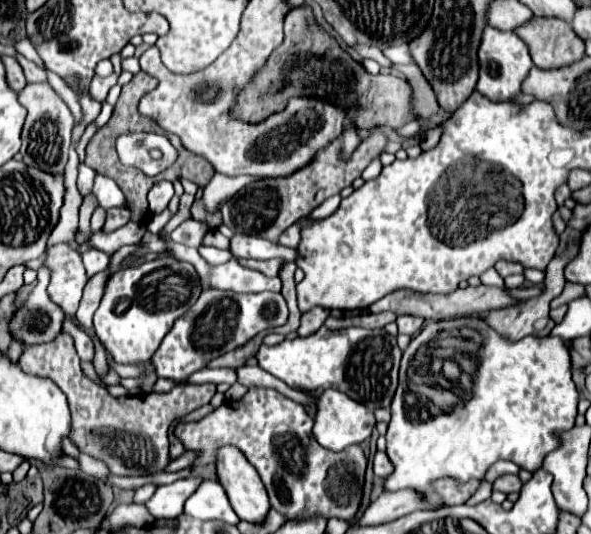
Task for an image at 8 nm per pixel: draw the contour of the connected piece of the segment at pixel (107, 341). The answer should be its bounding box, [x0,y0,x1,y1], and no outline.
[94,256,200,362]

